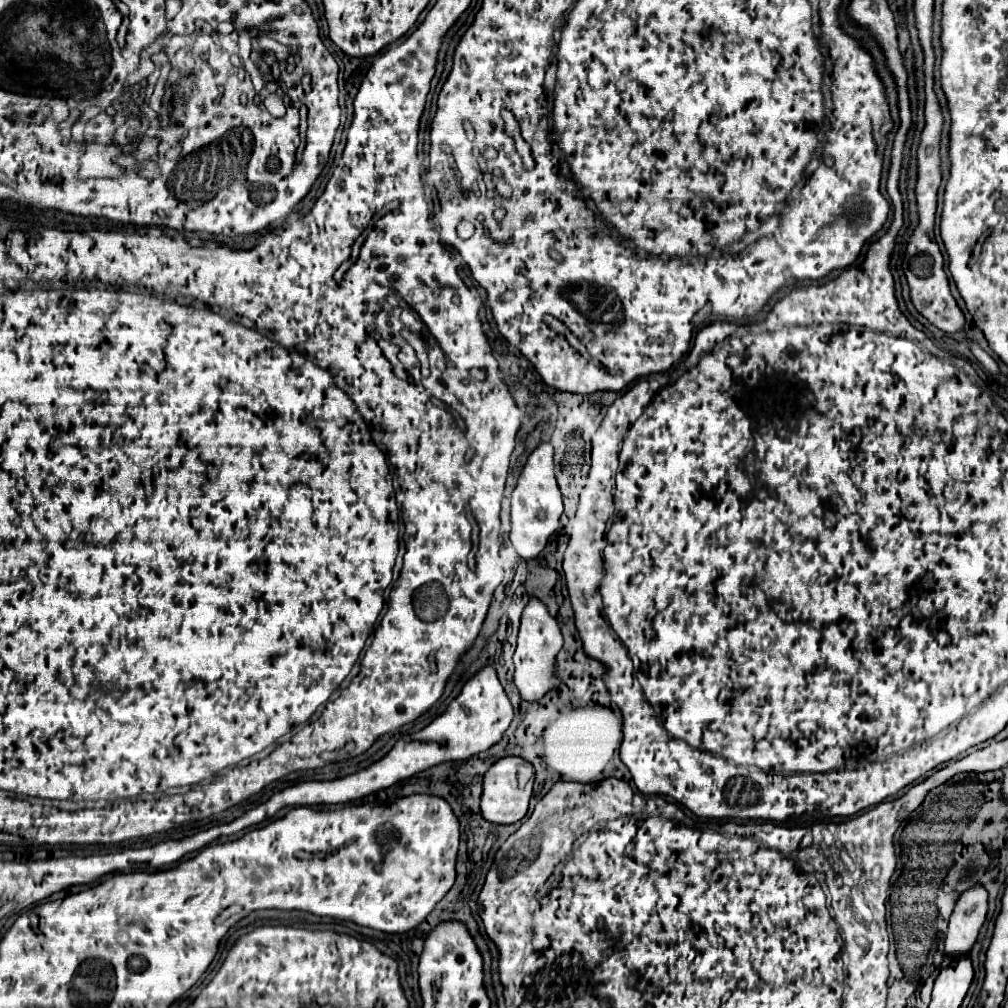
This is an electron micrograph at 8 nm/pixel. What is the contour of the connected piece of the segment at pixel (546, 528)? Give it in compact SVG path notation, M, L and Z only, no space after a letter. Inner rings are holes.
M542 443L530 453L516 483L516 489L512 491L510 541L522 559L534 559L546 547L550 535L558 529L562 511L562 497L554 477L554 447L550 443Z

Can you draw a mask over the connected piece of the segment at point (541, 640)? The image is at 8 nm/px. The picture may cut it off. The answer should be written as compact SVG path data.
M532 597L528 605L524 607L522 619L520 619L520 631L518 631L518 647L514 653L514 685L520 691L522 699L536 701L544 693L548 693L552 687L558 685L554 677L554 659L562 647L562 633L556 623L556 619L548 613L546 605Z

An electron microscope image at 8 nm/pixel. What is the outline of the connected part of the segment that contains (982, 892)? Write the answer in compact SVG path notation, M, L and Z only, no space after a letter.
M974 883L966 889L950 917L950 925L946 931L946 955L960 959L964 953L972 949L978 939L978 931L986 921L988 913L988 891L982 883Z

